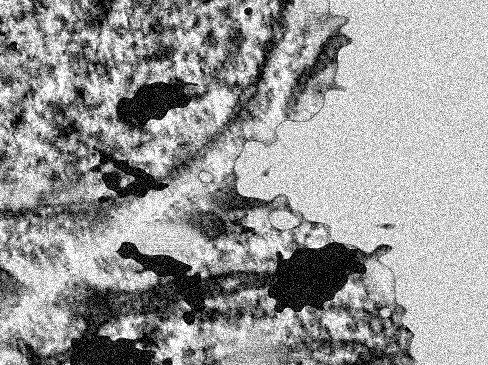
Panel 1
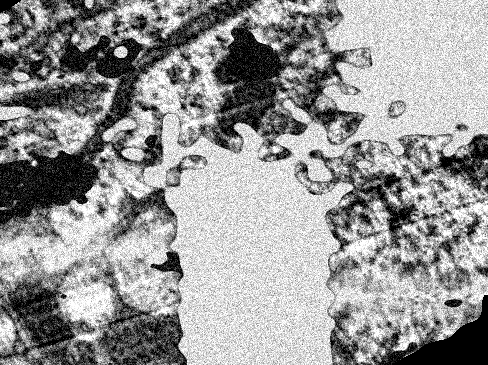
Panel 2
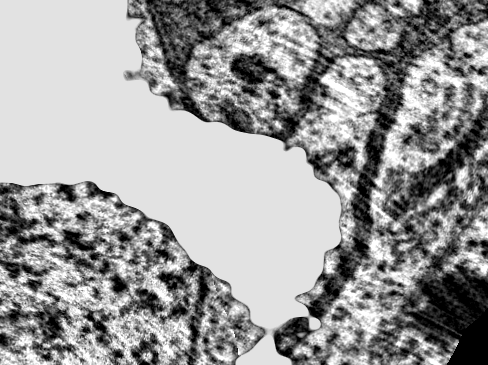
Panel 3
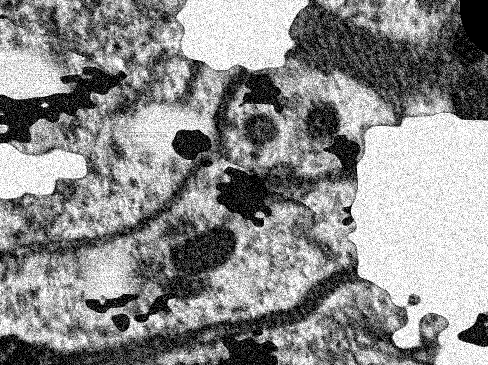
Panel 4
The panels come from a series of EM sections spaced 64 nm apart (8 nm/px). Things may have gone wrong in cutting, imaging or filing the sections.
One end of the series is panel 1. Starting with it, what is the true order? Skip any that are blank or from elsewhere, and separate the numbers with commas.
1, 4, 2, 3

